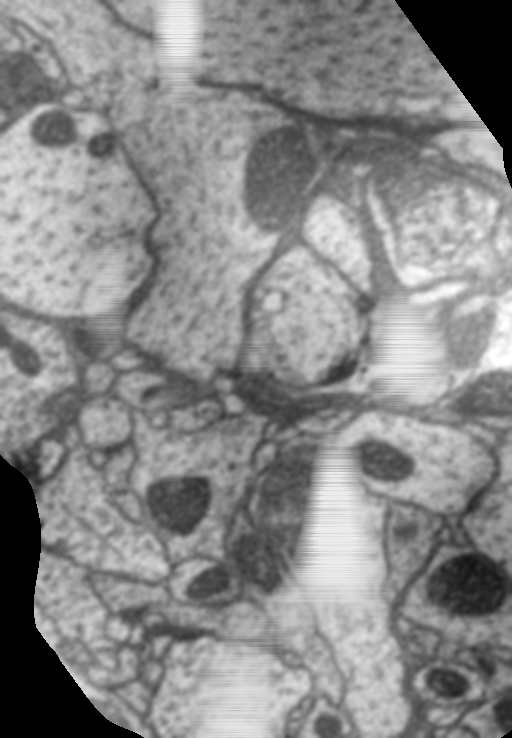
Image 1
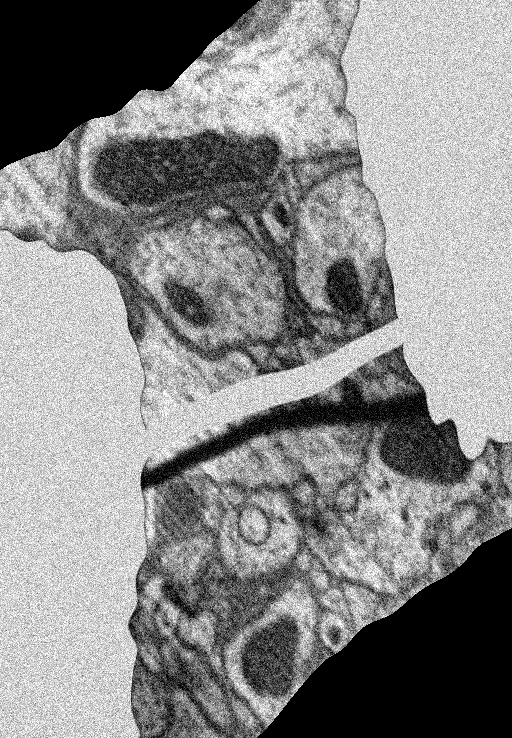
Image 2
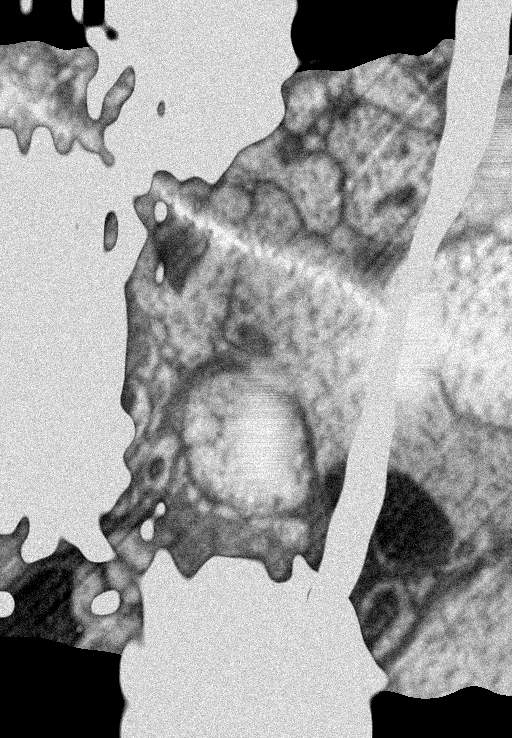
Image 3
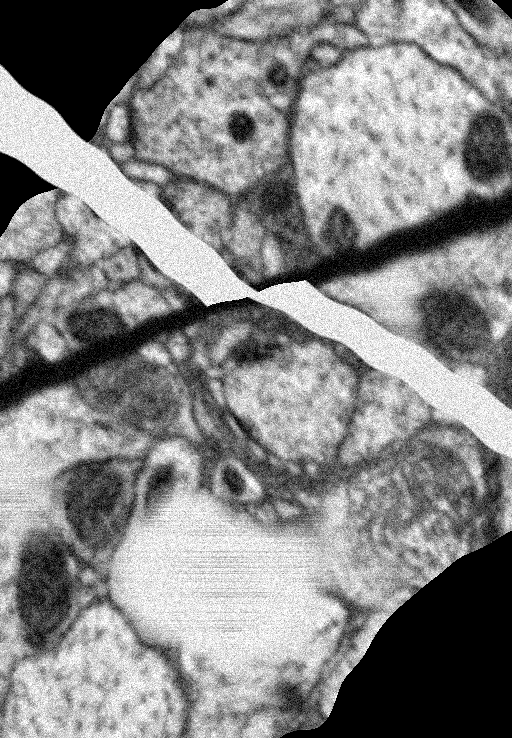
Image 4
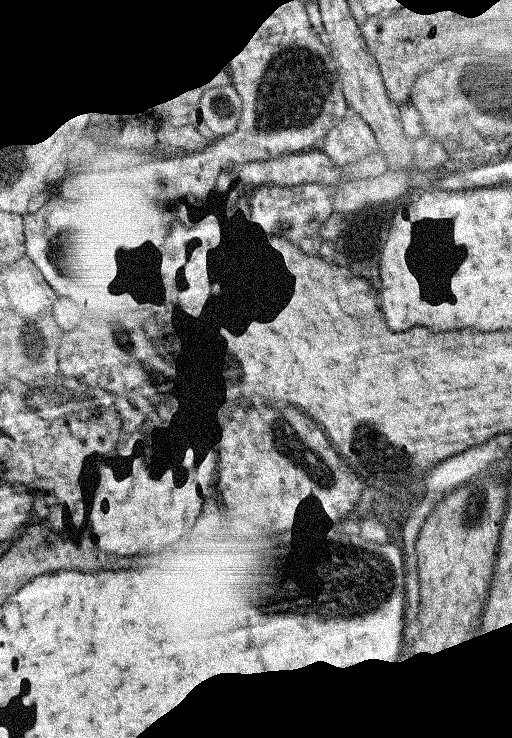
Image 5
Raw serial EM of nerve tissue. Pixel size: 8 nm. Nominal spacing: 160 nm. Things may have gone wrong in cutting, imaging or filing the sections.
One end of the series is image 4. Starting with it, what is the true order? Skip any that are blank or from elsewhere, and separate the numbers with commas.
4, 1, 3, 2, 5

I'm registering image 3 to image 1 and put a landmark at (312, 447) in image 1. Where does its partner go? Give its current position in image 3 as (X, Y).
(148, 364)

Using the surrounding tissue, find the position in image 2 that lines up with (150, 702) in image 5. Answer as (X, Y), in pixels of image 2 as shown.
(300, 11)

